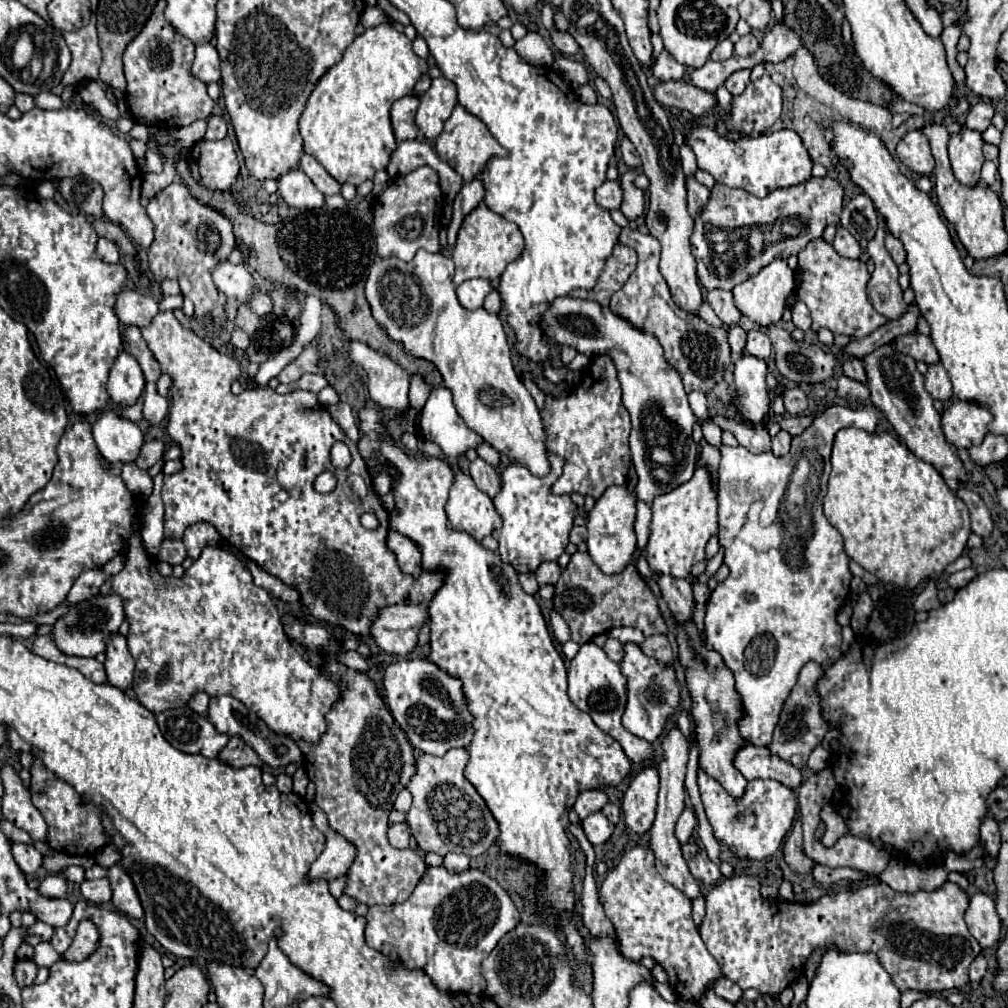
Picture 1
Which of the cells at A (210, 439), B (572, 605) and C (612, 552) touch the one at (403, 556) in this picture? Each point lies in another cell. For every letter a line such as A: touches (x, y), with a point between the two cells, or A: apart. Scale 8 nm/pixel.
A: touches (397, 559)
B: apart
C: apart

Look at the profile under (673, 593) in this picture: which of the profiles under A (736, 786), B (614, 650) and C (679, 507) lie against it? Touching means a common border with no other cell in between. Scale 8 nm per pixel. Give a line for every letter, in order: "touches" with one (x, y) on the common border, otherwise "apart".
A: touches (683, 621)
B: apart
C: touches (670, 575)

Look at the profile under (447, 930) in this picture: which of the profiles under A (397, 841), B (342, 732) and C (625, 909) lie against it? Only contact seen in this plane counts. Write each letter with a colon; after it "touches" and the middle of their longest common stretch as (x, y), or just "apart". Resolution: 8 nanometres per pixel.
A: apart
B: touches (404, 900)
C: apart

